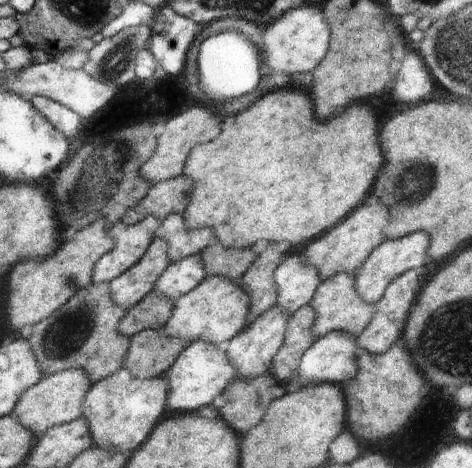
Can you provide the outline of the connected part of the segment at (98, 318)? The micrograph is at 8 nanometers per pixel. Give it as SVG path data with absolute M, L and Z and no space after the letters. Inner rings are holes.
M106 281L80 289L58 310L35 324L27 341L34 351L43 378L64 369L83 368L93 385L124 368L131 337L123 335L119 328L127 309L111 297L109 284Z

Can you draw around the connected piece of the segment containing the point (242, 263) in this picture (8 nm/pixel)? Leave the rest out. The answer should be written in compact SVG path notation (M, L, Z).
M214 240L201 253L208 276L218 275L228 277L235 282L248 270L257 256L250 247L237 249L225 247L218 240Z

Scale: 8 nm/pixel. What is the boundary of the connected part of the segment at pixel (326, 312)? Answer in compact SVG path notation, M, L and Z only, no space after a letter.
M337 272L335 275L323 279L309 304L316 311L313 326L315 338L336 331L350 333L356 338L368 326L375 314L375 303L363 300L357 291L354 274L347 272Z

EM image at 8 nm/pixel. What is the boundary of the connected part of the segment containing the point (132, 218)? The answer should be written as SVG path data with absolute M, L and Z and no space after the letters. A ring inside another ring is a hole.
M184 174L153 183L148 196L140 204L128 210L120 222L136 224L147 216L155 216L162 222L172 213L182 213L190 202L194 180Z

